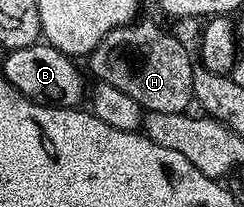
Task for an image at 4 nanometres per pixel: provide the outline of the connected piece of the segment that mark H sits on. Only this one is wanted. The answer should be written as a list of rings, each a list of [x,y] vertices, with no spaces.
[[[138,18],[106,32],[93,45],[90,54],[90,68],[98,75],[97,79],[116,86],[116,90],[128,94],[128,98],[136,98],[138,105],[146,112],[185,112],[188,102],[194,99],[192,72],[195,63],[191,49],[189,52],[172,33],[165,32],[153,19]]]

